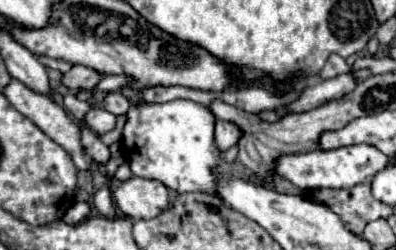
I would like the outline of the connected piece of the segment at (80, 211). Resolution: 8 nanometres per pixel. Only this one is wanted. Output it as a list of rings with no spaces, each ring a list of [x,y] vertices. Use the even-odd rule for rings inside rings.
[[[76,202],[72,208],[66,210],[66,214],[62,216],[62,220],[64,220],[66,224],[78,224],[78,222],[82,222],[88,214],[90,214],[90,206],[88,206],[86,202]]]

